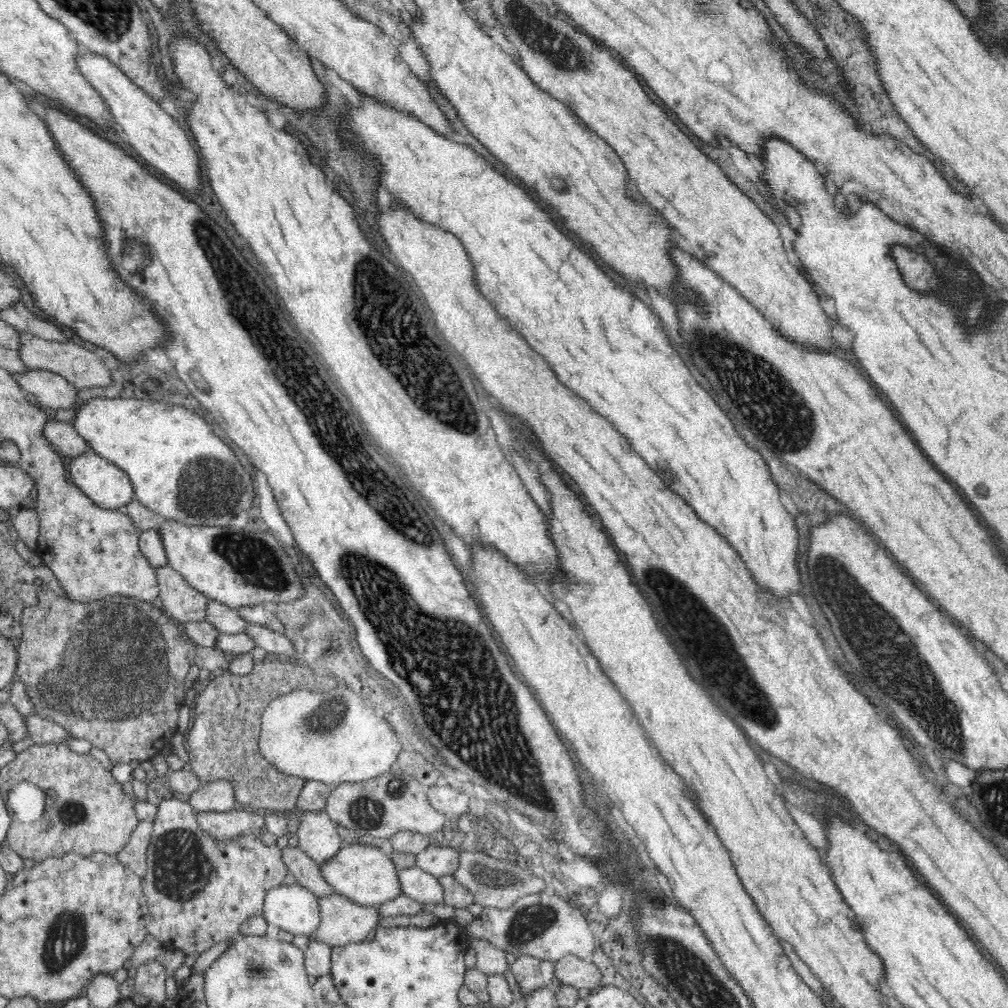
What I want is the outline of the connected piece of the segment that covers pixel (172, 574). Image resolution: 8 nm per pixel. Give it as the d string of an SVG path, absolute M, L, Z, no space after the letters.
M168 564L156 568L155 574L162 609L170 618L176 618L181 624L205 620L209 600L207 596L199 590L192 589L184 581L184 577L177 570L169 568Z

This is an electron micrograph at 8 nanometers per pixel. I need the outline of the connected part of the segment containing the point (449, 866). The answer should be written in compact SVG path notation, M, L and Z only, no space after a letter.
M428 846L420 854L415 854L415 864L424 872L440 878L442 875L453 875L458 868L459 851L449 847Z

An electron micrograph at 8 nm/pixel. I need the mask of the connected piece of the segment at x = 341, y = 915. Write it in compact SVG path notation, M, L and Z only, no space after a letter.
M332 893L317 898L319 923L309 940L325 942L331 946L357 943L375 929L380 914L377 907L349 901L341 894Z

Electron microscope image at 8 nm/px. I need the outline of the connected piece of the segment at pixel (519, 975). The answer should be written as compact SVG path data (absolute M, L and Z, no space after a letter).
M517 957L515 962L509 966L518 982L519 990L525 996L534 993L538 988L551 985L554 974L555 963L539 960L534 957Z

